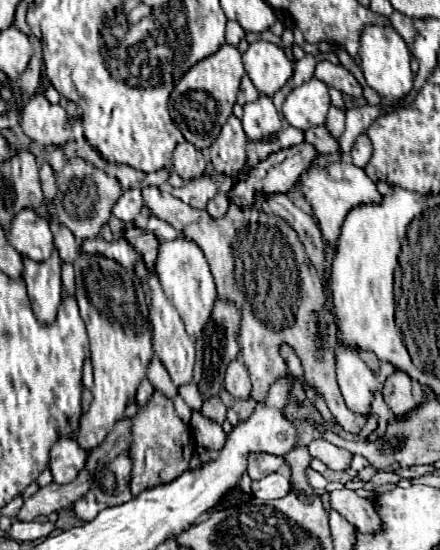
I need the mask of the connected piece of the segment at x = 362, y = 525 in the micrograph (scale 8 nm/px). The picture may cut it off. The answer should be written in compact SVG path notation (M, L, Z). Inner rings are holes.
M340 489L340 491L330 493L330 501L332 501L332 507L344 519L348 519L358 531L362 531L362 533L378 533L380 517L378 517L374 505L370 505L368 499L358 497L350 489Z

